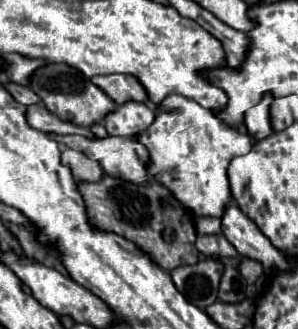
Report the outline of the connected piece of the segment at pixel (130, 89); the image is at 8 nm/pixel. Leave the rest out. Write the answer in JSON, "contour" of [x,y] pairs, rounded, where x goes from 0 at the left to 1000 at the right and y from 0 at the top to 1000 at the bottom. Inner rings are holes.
{"contour":[[[366,225],[366,231],[312,231],[305,249],[332,261],[393,322],[419,310],[493,310],[493,280],[466,255],[453,231],[426,225]]]}

